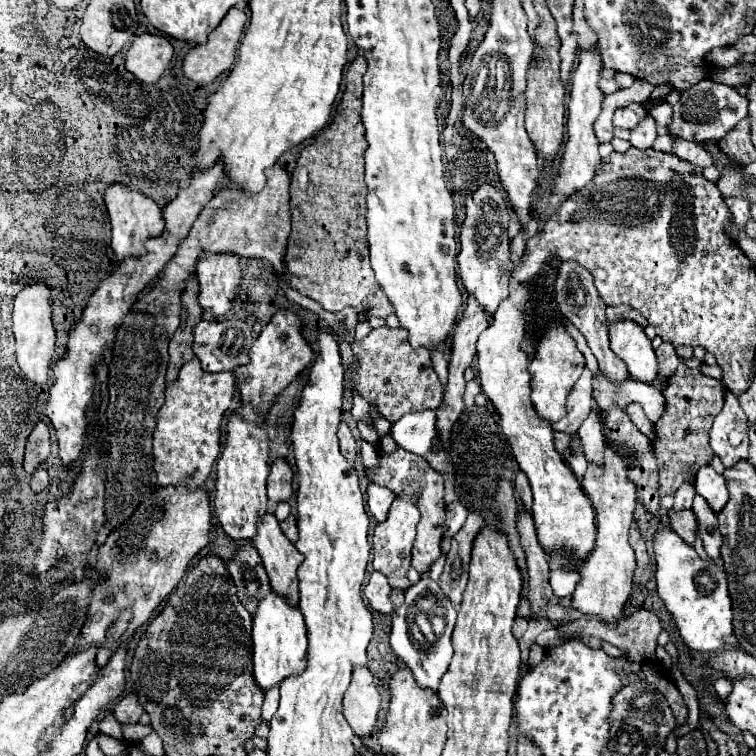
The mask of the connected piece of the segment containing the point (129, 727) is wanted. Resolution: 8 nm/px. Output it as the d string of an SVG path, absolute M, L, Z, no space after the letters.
M125 724L123 726L123 736L127 742L135 742L135 740L143 740L145 736L149 736L153 732L151 726L143 726L143 724Z

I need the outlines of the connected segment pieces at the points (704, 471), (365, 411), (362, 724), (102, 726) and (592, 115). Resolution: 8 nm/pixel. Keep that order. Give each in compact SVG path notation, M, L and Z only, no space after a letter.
M703 466L695 476L695 492L703 496L713 512L721 512L727 504L729 492L725 486L725 478L717 474L711 466Z
M353 394L353 408L351 408L351 416L355 422L365 422L375 426L373 418L369 416L369 402L365 398L361 398L359 394Z
M355 668L351 684L343 694L343 716L357 736L373 734L379 704L381 696L373 684L373 674L369 672L369 668Z
M107 714L101 722L99 722L99 732L101 734L105 734L105 736L111 736L111 738L119 738L119 740L123 740L123 736L121 736L121 724L115 720L115 716L113 714Z
M591 48L591 50L579 54L579 66L571 74L571 92L569 92L569 104L567 104L569 140L565 144L565 150L561 156L561 166L557 170L557 176L553 182L553 192L551 192L551 204L555 208L559 208L567 196L577 192L585 184L589 184L595 176L595 168L601 164L601 156L597 150L599 142L593 132L593 122L597 120L597 116L601 112L601 102L603 102L603 94L597 88L597 82L601 78L599 76L601 68L603 68L603 64L599 60L599 52L597 52L597 48Z

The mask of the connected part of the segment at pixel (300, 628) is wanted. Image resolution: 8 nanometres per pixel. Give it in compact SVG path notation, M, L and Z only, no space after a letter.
M271 592L257 606L257 614L253 618L253 680L259 684L263 692L279 686L281 680L303 672L307 666L307 628L303 614L299 608L287 604L283 596Z

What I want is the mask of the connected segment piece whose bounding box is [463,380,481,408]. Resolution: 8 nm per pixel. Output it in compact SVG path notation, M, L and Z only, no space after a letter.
M477 380L467 382L467 390L465 390L465 396L463 396L465 408L471 408L471 406L473 406L473 398L475 398L479 392L481 392L481 388L479 388L479 382L477 382Z

